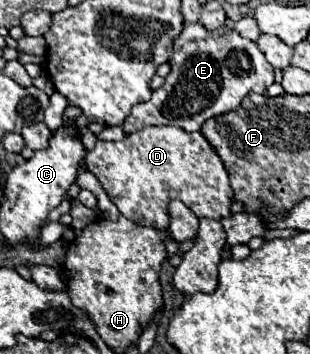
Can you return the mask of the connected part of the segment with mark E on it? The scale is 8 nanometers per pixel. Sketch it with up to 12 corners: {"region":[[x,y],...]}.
{"region":[[186,23],[124,131],[236,111],[274,83],[254,41]]}

